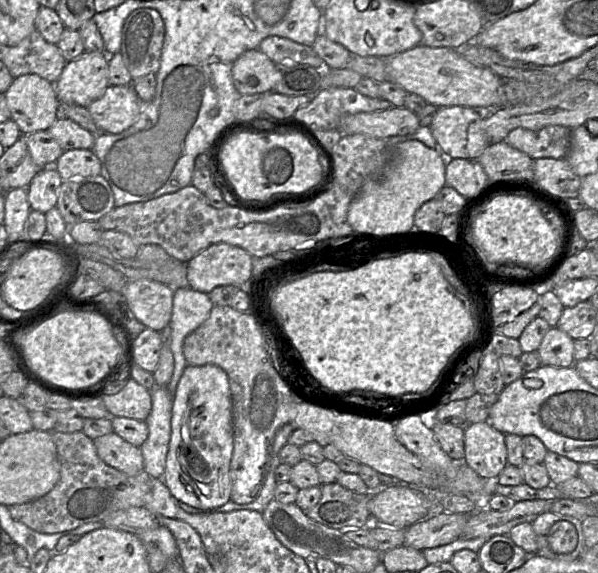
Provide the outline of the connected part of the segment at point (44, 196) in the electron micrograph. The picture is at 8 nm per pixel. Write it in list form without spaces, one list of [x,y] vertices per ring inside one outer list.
[[[55,167],[40,169],[27,187],[31,210],[47,213],[57,205],[58,189],[63,182]]]

